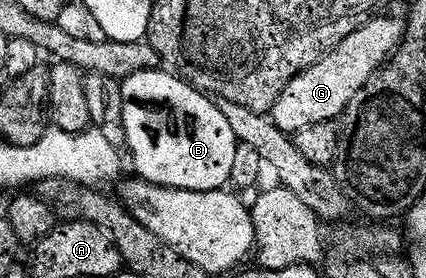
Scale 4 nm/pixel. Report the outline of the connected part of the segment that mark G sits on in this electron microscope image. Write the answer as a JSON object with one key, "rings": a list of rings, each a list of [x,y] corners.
{"rings":[[[379,17],[368,21],[356,33],[348,36],[340,46],[330,51],[319,63],[301,71],[284,89],[284,93],[276,101],[272,112],[272,120],[279,130],[288,136],[295,136],[300,129],[308,129],[308,125],[320,125],[337,120],[346,111],[346,106],[368,85],[374,74],[390,60],[402,45],[406,32],[406,24],[401,18],[386,19]]]}

